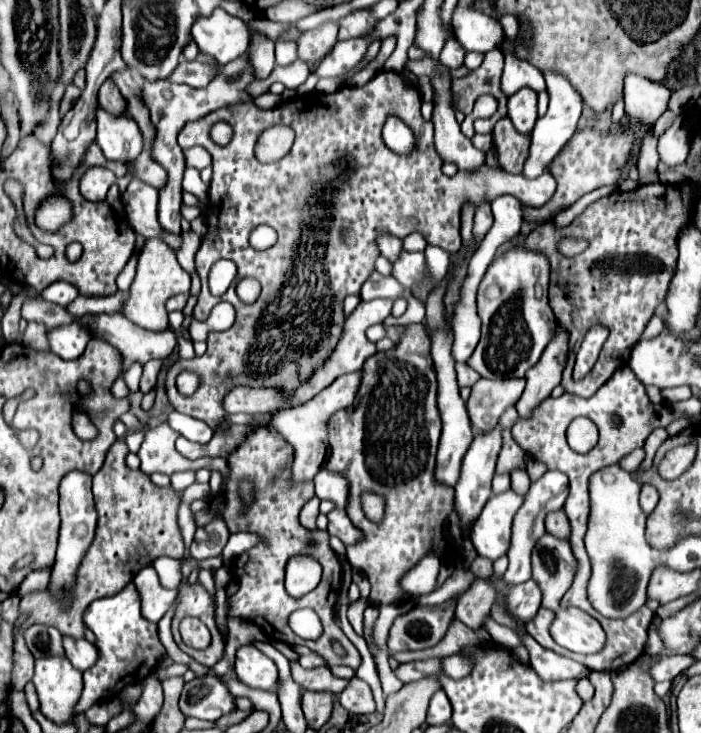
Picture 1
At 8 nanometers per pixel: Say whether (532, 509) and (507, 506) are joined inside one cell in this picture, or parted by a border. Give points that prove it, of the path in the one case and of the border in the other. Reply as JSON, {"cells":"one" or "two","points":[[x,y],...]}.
{"cells":"two","points":[[507,555],[507,552],[511,547],[513,520],[515,514],[517,514],[517,512],[521,509],[521,506],[523,505],[524,496]]}

